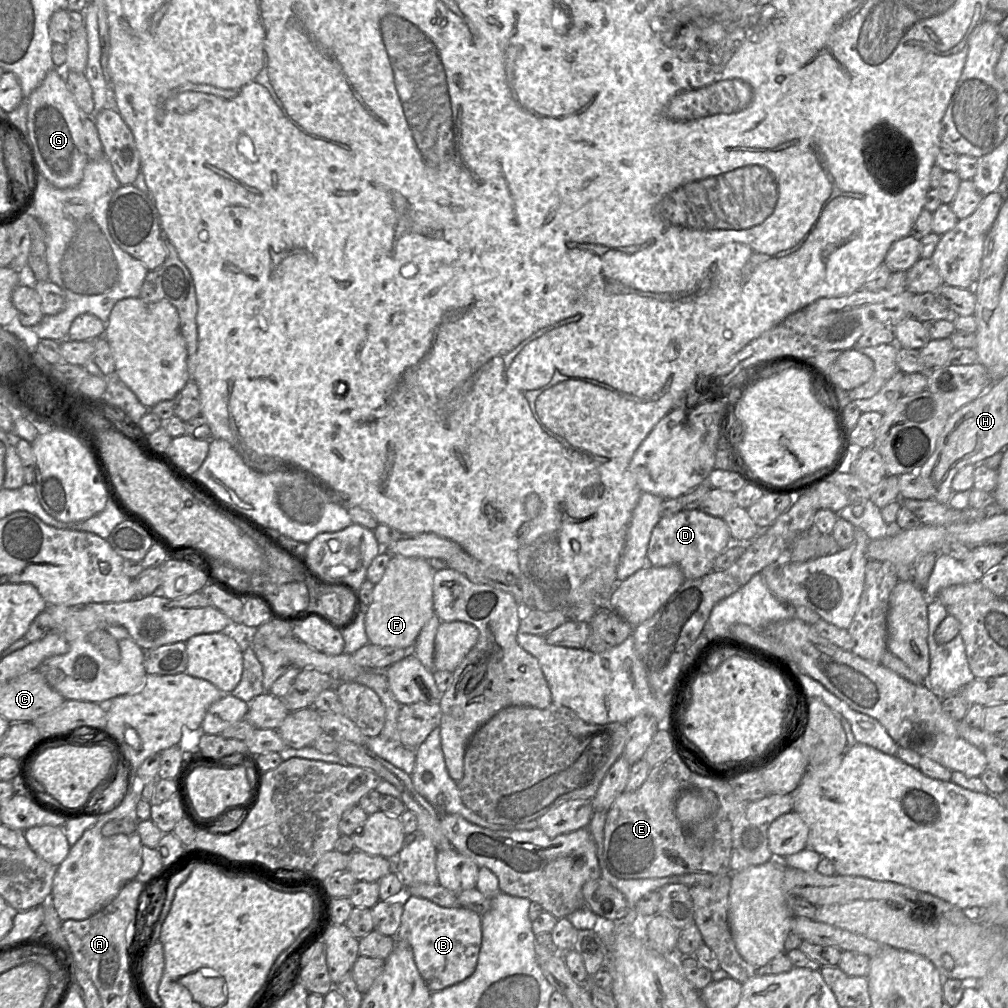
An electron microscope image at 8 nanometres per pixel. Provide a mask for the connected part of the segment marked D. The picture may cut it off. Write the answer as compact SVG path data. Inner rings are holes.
M699 509L682 510L661 517L652 531L647 550L647 564L653 567L677 565L685 580L701 578L713 571L715 559L733 543L723 518L713 517Z

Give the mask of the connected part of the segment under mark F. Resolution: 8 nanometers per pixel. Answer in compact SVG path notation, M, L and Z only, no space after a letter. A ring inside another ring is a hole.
M392 555L386 571L373 592L373 601L365 614L370 643L412 649L424 625L435 614L433 581L436 570L427 559Z

